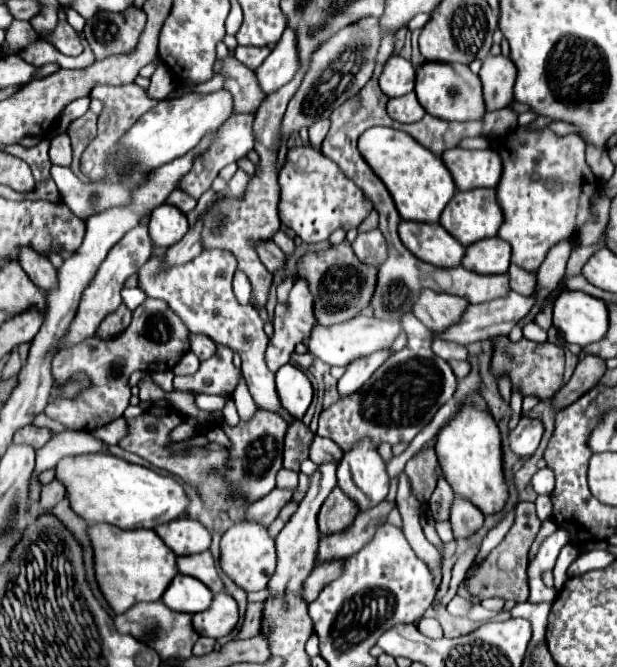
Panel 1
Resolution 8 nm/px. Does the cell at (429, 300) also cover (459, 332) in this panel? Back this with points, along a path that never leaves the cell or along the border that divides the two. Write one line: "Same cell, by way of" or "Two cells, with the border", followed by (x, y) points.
Two cells, with the border (431, 332), (443, 331), (445, 328), (451, 327), (453, 322), (457, 322), (461, 312), (464, 312), (469, 304)

